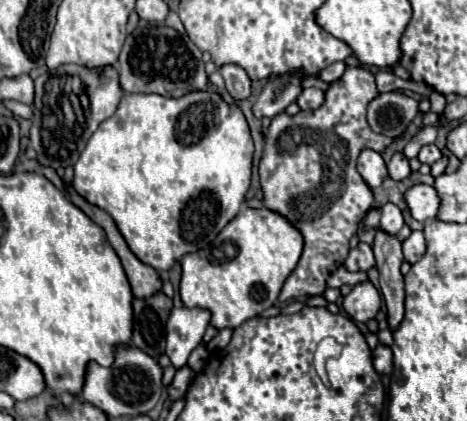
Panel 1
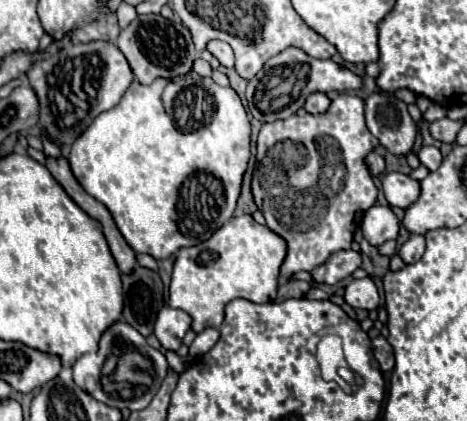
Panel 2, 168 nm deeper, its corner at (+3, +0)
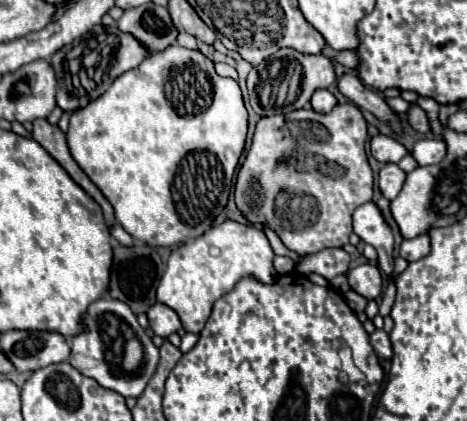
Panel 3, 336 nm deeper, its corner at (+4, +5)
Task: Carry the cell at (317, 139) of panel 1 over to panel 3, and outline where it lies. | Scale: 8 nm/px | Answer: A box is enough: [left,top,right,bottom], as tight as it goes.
[236,103,374,255]

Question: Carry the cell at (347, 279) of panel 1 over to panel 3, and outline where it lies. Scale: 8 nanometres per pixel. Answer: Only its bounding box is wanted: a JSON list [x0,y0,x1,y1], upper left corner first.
[274,257,294,275]

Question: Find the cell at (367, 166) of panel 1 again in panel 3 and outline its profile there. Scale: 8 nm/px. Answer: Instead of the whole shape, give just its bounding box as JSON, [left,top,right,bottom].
[370,133,408,163]

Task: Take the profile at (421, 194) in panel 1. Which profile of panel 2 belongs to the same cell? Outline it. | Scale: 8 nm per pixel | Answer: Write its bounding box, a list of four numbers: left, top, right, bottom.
[385,172,421,210]

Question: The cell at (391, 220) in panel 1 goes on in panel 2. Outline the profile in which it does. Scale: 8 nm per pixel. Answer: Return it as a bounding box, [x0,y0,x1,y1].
[361,206,399,246]

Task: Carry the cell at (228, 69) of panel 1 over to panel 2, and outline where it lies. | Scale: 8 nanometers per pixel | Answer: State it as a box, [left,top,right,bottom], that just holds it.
[207,40,235,68]

